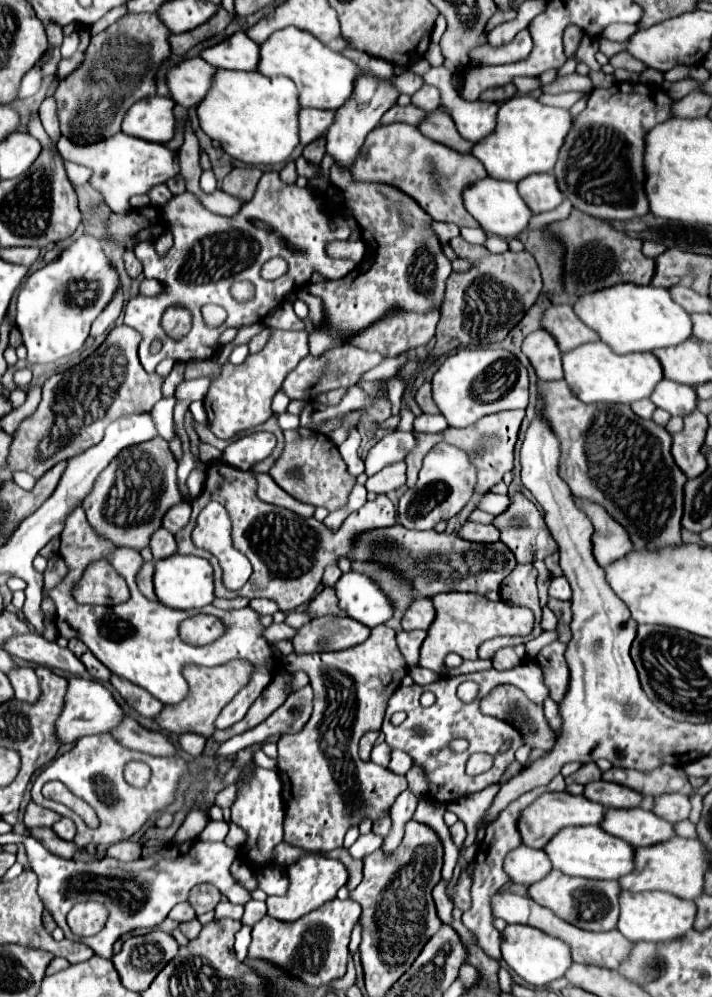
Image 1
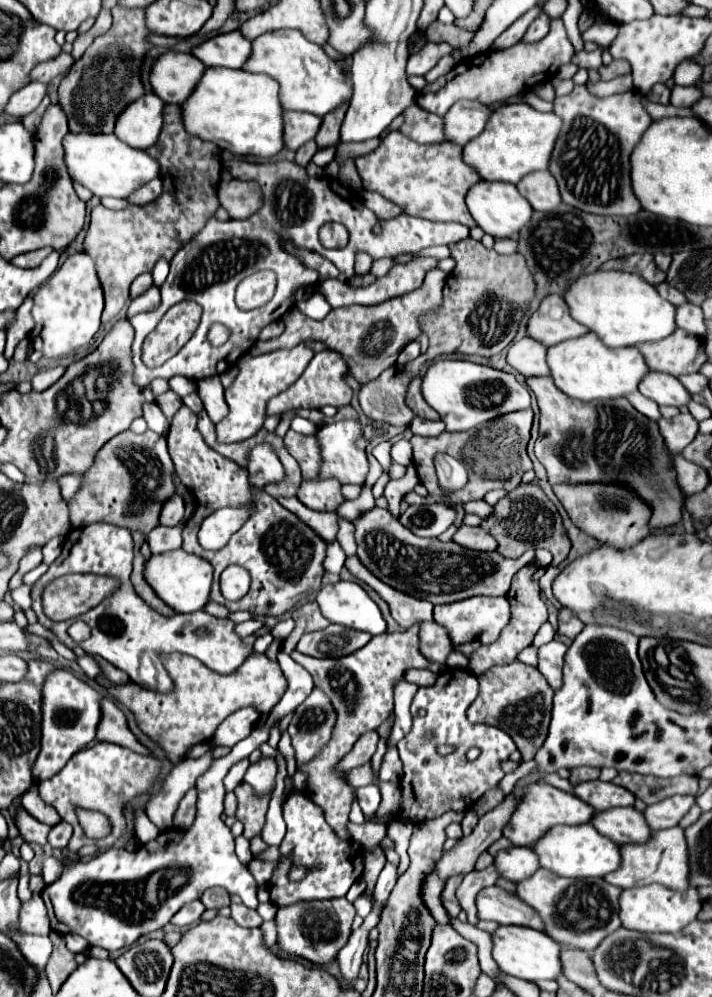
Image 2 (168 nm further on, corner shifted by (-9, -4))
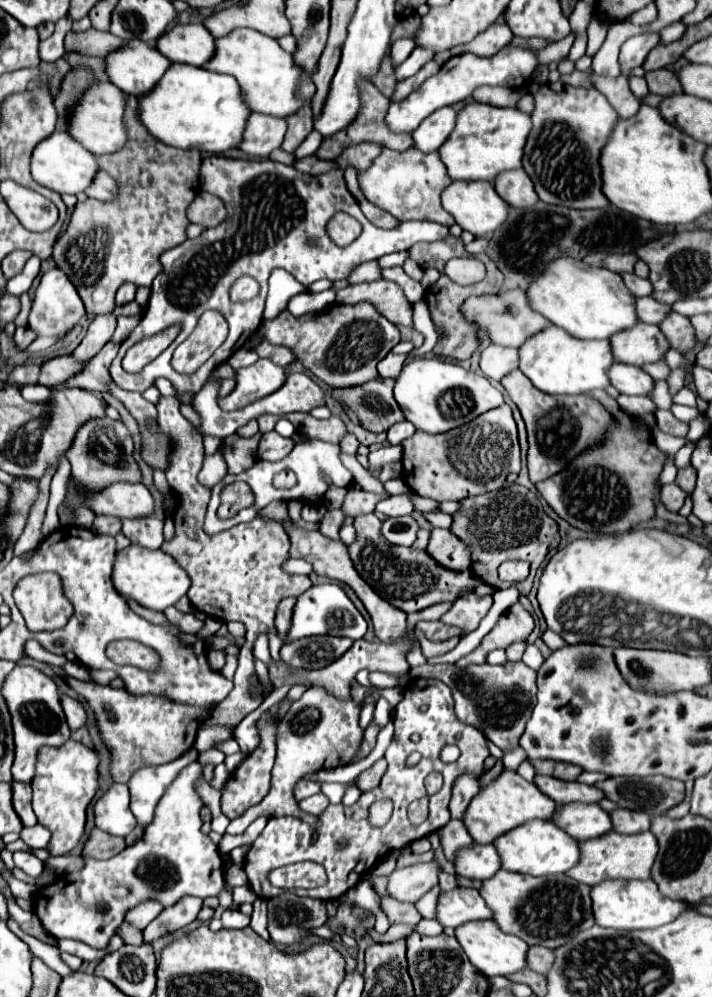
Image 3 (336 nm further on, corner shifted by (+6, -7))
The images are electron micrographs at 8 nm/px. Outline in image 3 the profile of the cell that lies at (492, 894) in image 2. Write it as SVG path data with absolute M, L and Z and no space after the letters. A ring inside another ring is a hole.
M459 887L449 893L439 895L437 919L443 927L459 927L469 921L493 919L493 911L487 907L485 899L477 889Z

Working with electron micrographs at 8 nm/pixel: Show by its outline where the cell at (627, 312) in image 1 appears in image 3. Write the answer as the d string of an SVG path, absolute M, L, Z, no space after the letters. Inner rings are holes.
M571 257L553 261L553 265L533 281L527 297L533 309L577 339L611 339L611 335L639 323L635 309L637 299L625 287L619 273L605 267L591 267Z

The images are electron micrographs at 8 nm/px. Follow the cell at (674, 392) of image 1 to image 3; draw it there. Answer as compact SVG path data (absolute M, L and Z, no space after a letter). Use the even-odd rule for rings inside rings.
M621 363L609 367L609 381L621 395L649 395L655 387L655 381L643 369Z

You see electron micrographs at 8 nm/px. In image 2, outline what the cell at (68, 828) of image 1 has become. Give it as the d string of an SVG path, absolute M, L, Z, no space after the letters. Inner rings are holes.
M58 822L56 826L52 826L50 834L48 834L48 844L52 848L60 848L64 850L68 846L68 840L72 836L72 826L68 822Z

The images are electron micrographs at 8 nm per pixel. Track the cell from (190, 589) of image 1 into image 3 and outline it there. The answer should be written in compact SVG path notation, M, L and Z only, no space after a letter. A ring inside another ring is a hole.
M129 545L127 549L117 553L117 561L113 565L113 585L119 589L121 595L135 599L139 605L153 609L153 611L165 611L167 607L175 605L183 595L187 595L191 587L191 579L185 573L185 569L167 553L161 549L149 551L141 549L139 545Z

